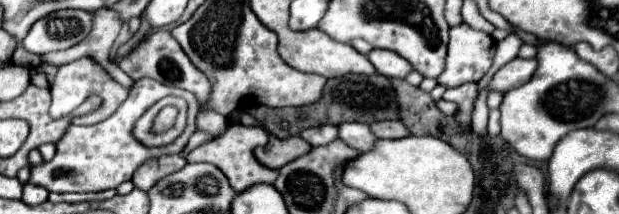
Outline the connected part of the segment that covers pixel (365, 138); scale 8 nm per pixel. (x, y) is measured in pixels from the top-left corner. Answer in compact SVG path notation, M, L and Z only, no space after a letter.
M343 123L337 125L339 129L339 139L347 145L351 145L353 149L359 149L359 153L369 151L375 143L375 135L371 133L369 125L363 123Z

